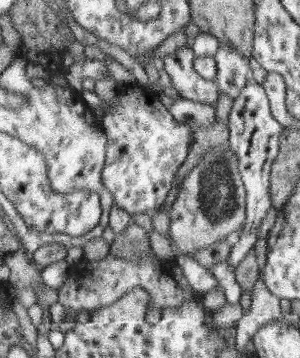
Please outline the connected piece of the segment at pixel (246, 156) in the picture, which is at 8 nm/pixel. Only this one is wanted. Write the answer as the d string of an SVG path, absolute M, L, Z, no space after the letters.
M251 73L245 79L243 88L233 98L228 114L228 146L237 157L237 170L245 189L245 222L231 243L227 262L235 267L253 249L257 240L260 222L265 218L266 212L271 208L269 173L272 162L275 161L279 150L279 135L282 126L271 116L269 104L263 87L256 83Z

